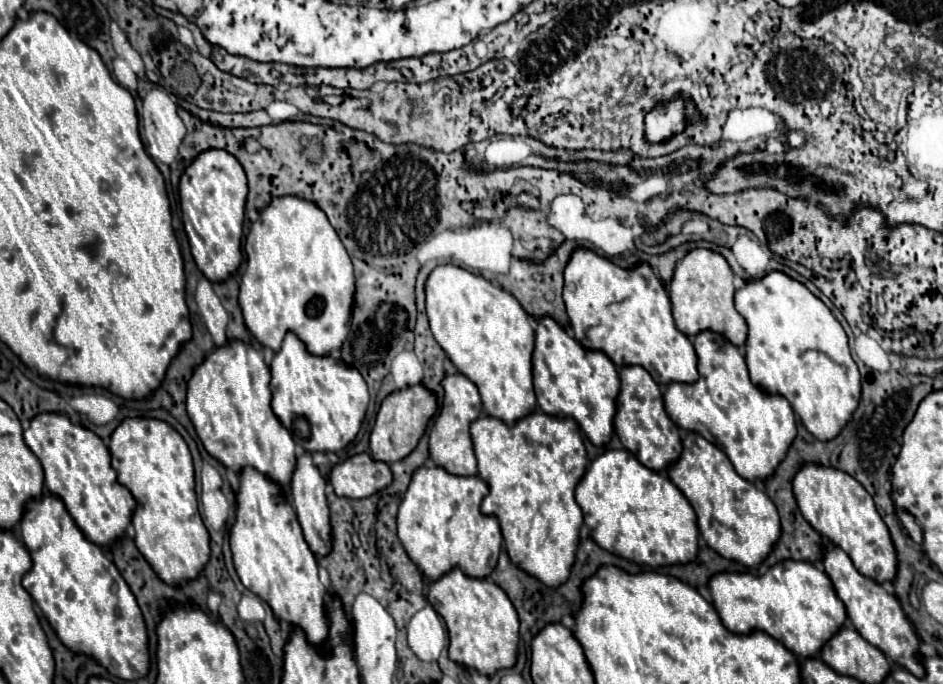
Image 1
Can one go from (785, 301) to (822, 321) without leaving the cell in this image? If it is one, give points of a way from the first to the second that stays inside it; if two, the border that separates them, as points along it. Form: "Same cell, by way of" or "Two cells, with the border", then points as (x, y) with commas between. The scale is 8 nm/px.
Same cell, by way of (799, 312), (823, 317)

